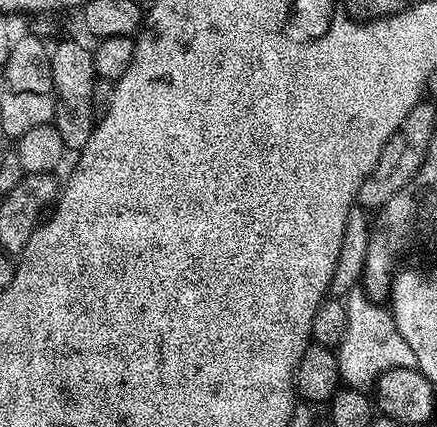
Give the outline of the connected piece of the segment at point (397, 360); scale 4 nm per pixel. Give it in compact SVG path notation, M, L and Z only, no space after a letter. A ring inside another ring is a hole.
M355 288L345 298L349 327L345 327L345 339L341 339L337 350L341 382L348 389L374 390L375 382L385 371L393 367L416 368L415 356L405 343L390 308L386 304L374 301L362 288Z

